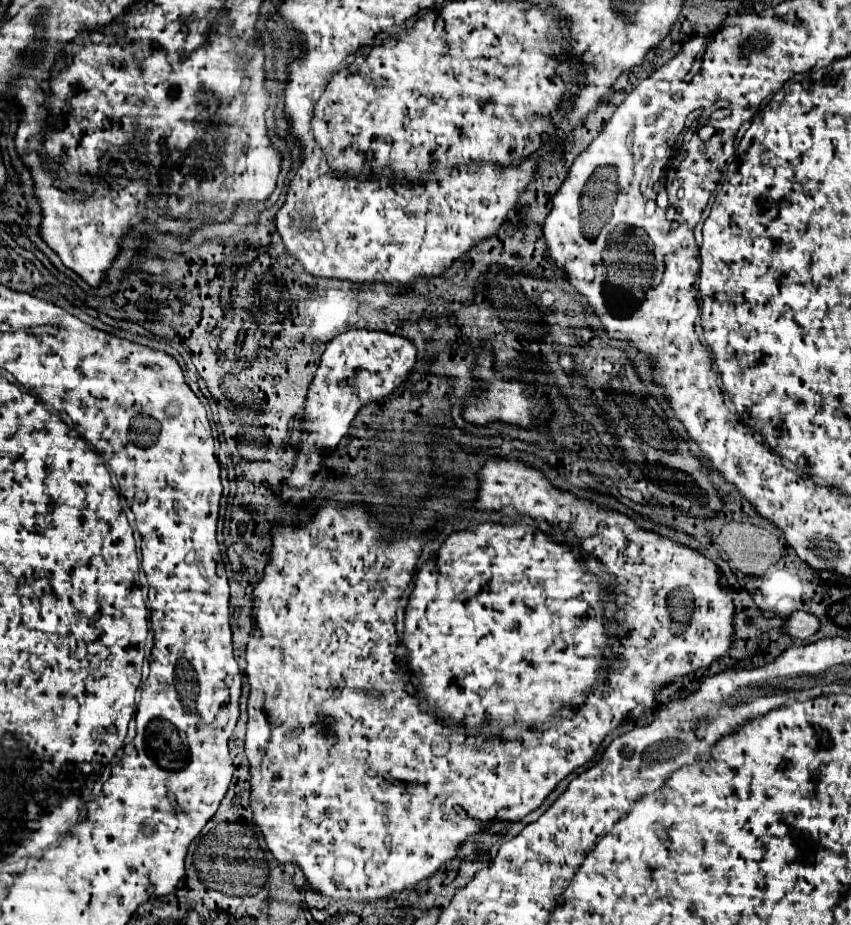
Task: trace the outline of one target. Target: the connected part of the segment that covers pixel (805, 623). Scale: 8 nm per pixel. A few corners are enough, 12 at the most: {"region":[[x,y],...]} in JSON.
{"region":[[792,612],[784,628],[786,634],[810,638],[820,630],[814,614]]}

